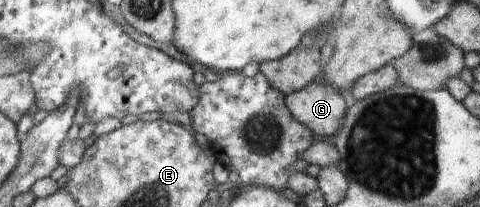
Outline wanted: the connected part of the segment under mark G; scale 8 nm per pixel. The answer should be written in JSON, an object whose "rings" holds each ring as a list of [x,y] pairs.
{"rings":[[[320,80],[310,82],[301,90],[285,94],[285,102],[286,107],[295,119],[302,125],[309,127],[317,139],[329,140],[328,137],[334,138],[337,131],[344,125],[342,121],[344,121],[345,113],[347,112],[344,98],[342,98],[340,91],[328,83]]]}

